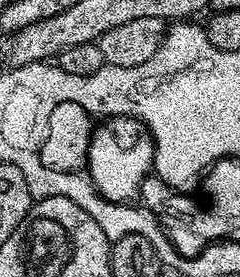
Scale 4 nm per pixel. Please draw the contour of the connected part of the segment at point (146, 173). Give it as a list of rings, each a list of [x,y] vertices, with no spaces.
[[[102,113],[102,119],[106,121],[102,125],[114,125],[114,129],[98,133],[92,149],[92,169],[94,179],[98,181],[98,191],[94,195],[100,201],[105,201],[106,205],[118,206],[120,209],[148,209],[149,202],[142,193],[142,183],[162,174],[154,150],[156,130],[148,125],[140,125],[137,113]]]

